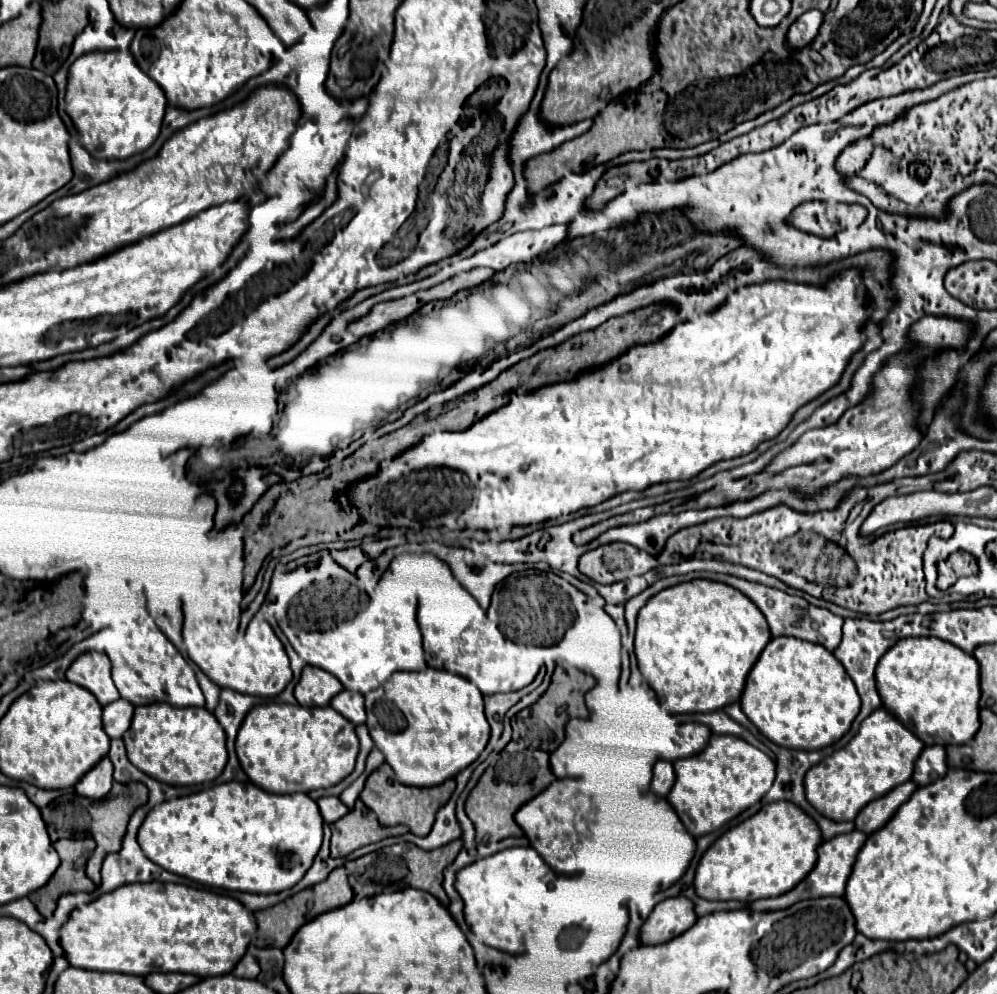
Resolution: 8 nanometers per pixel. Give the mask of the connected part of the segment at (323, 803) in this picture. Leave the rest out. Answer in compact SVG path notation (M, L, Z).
M338 796L320 798L320 800L318 800L318 804L320 804L322 818L324 818L326 822L336 822L336 820L340 820L342 816L346 816L346 814L350 812L350 810L348 810L348 806L344 806L344 804L342 804L342 800L340 800Z

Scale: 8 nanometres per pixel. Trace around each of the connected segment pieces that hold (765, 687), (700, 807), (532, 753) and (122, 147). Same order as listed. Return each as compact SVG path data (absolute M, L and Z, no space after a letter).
M784 636L772 638L760 654L758 662L748 674L740 706L742 712L760 730L760 734L764 734L774 744L800 750L820 750L838 742L850 730L854 718L860 712L860 696L856 692L856 686L852 684L852 678L844 672L844 666L834 658L832 652L828 652L820 644Z
M712 734L704 752L698 752L696 756L698 758L674 760L676 784L668 794L668 802L696 838L718 830L724 822L758 802L770 790L776 776L774 760L736 736Z
M504 750L500 758L494 764L490 764L490 768L482 774L476 788L470 792L466 800L466 812L468 812L468 818L476 824L476 840L480 844L500 842L510 836L524 836L522 828L514 822L514 814L522 804L538 796L544 788L548 788L556 780L556 776L550 770L548 756L550 754L544 750L526 750L516 754L510 754L508 750Z
M130 50L88 52L70 66L66 112L96 158L122 160L146 150L160 134L166 104L164 90L138 68Z

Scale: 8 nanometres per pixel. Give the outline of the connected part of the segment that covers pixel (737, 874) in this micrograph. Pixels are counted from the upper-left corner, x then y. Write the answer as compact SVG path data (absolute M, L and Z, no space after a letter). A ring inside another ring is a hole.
M768 802L752 818L722 834L704 852L696 870L696 892L706 900L754 902L758 898L780 896L808 876L818 860L816 848L820 844L818 824L804 810L792 802Z

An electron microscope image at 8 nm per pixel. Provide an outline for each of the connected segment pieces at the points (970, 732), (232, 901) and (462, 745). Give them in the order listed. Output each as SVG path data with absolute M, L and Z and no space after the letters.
M902 638L876 666L882 704L924 744L966 744L980 728L980 666L976 658L940 638Z
M148 882L120 886L118 890L104 894L92 904L72 912L62 928L60 942L64 944L68 962L86 970L108 970L136 976L148 976L152 972L184 972L206 978L216 974L230 974L238 960L246 954L254 934L254 914L232 896L182 884Z
M426 668L420 672L394 672L380 688L366 694L366 726L374 744L386 756L386 762L406 786L438 786L470 766L486 748L490 724L484 716L484 696L466 678L446 670Z

